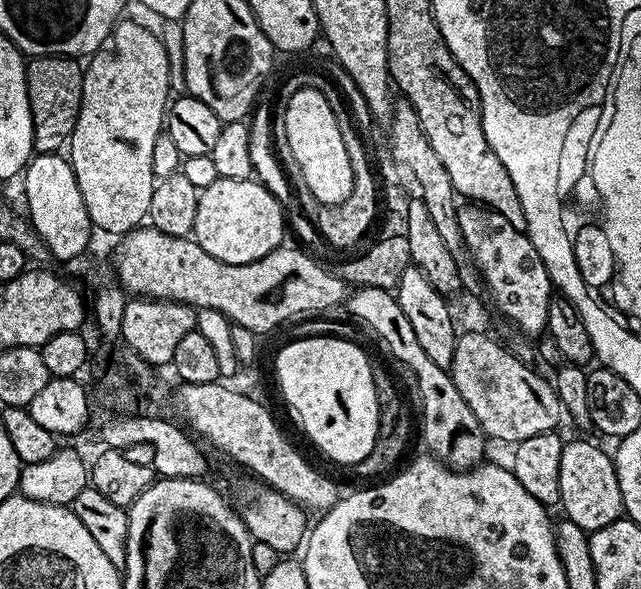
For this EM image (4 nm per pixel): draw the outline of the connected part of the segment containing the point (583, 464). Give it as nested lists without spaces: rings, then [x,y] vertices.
[[[568,440],[562,450],[562,466],[558,470],[560,483],[559,507],[570,522],[582,526],[586,533],[602,530],[610,522],[621,519],[624,512],[622,490],[618,486],[618,474],[613,457],[608,456],[596,444],[588,440]]]

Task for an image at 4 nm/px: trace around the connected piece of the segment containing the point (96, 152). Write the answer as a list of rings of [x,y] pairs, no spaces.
[[[128,19],[117,23],[105,44],[87,61],[78,122],[66,145],[66,156],[74,170],[78,190],[82,190],[82,202],[86,202],[86,214],[90,214],[93,229],[100,231],[101,228],[113,238],[145,223],[150,210],[150,194],[157,182],[150,166],[150,153],[154,150],[154,142],[158,142],[158,134],[165,131],[170,103],[171,72],[162,40],[155,31]]]

